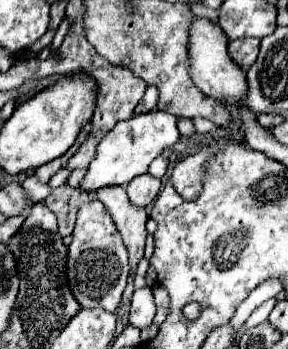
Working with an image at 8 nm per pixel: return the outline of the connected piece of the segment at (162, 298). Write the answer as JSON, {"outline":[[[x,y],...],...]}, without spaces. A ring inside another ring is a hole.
{"outline":[[[154,284],[152,292],[154,292],[156,306],[158,306],[158,312],[156,312],[154,317],[154,324],[160,326],[166,320],[168,312],[170,312],[170,296],[168,296],[168,290],[164,286],[160,286],[160,284]]]}

